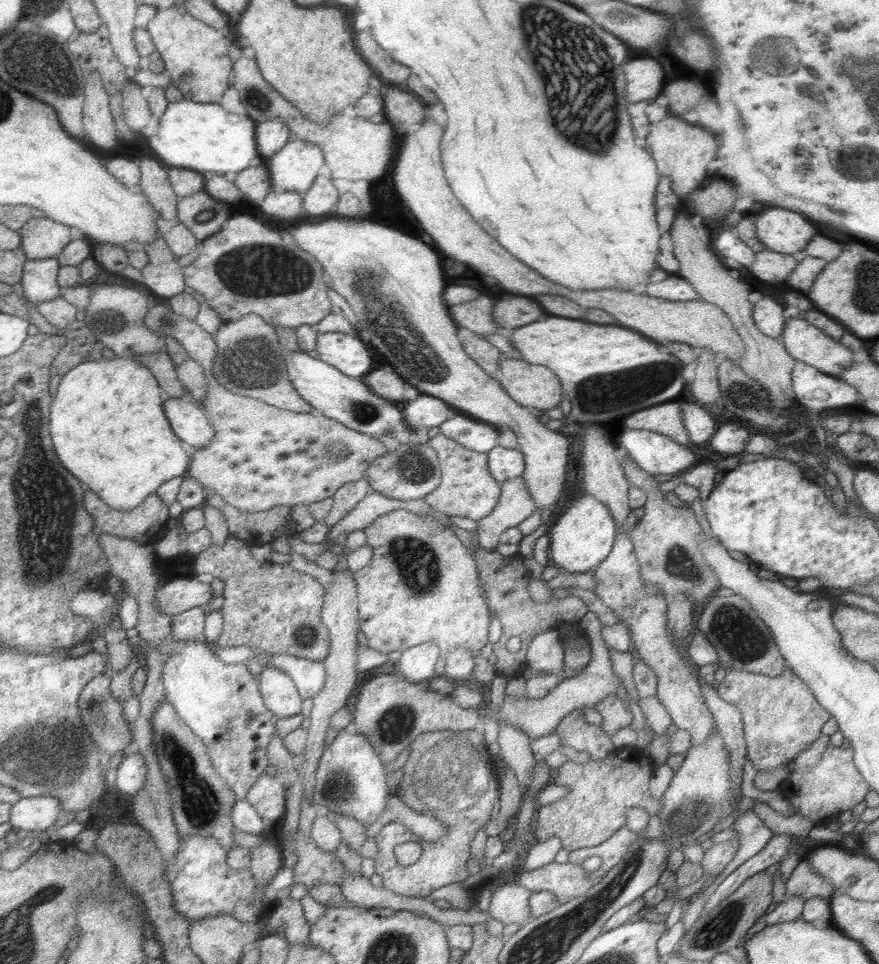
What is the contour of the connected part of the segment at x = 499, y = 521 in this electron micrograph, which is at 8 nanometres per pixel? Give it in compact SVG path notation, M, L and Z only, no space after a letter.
M521 476L503 482L497 506L487 518L477 522L477 546L483 550L495 550L499 536L509 528L517 528L535 510L537 504L533 502Z

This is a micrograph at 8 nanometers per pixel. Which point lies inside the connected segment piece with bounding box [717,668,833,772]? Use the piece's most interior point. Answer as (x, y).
(781, 717)

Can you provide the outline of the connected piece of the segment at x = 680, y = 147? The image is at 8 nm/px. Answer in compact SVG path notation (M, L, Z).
M667 114L661 122L651 124L651 130L645 138L645 144L647 144L645 150L653 156L653 160L657 164L657 172L661 174L661 178L671 180L671 190L679 198L687 196L699 184L703 184L705 168L717 152L715 140L709 132L705 132L693 124L687 124L681 116L671 116L671 114Z

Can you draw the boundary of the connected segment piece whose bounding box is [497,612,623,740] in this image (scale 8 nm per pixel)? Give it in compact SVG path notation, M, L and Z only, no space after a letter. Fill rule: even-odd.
M587 612L583 618L579 618L577 622L581 626L581 630L585 632L589 644L591 644L591 660L589 664L575 674L573 678L565 678L561 680L545 698L541 700L531 700L531 698L517 698L517 696L507 696L503 698L503 706L499 710L499 720L503 724L515 726L519 730L523 730L531 740L539 740L539 736L549 736L559 722L563 720L563 716L567 716L573 710L579 708L593 708L597 702L605 700L609 694L615 694L619 686L623 686L623 680L613 672L613 664L611 664L611 656L609 656L609 648L603 642L601 636L601 622L593 612Z

